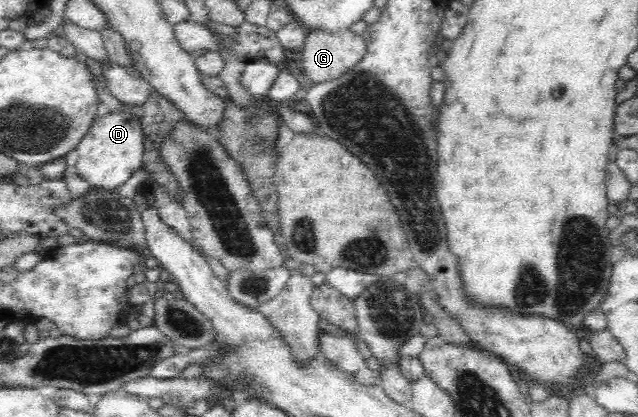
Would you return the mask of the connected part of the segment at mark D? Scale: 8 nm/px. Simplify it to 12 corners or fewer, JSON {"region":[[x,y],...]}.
{"region":[[108,111],[75,149],[92,190],[143,165],[140,116]]}

